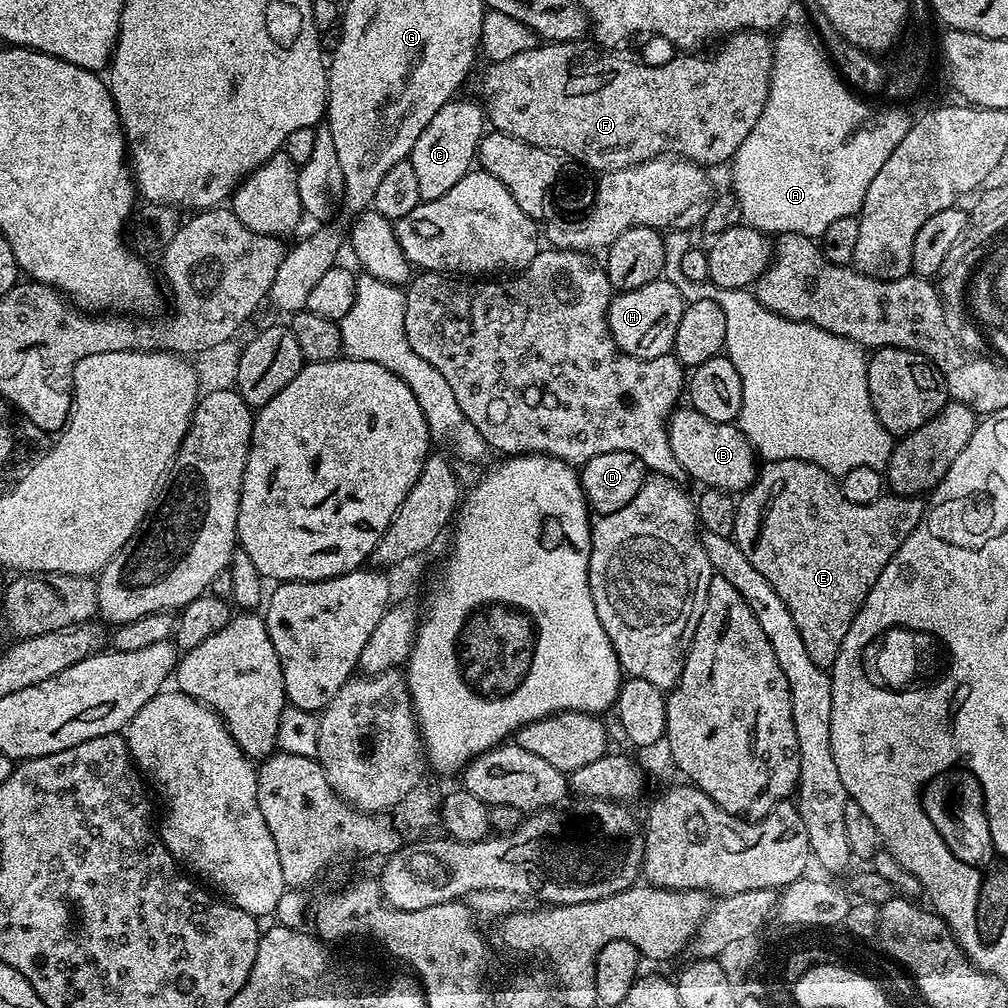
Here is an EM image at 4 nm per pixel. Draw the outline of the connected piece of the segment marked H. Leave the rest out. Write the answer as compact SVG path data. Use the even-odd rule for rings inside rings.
M663 278L646 282L646 286L638 286L638 290L616 292L608 307L610 334L620 351L634 358L649 360L667 356L676 347L678 322L682 322L685 307L682 294Z

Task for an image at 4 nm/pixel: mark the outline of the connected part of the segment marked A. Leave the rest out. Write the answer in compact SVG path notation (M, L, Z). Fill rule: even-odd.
M784 26L779 29L775 37L774 47L772 49L772 77L770 78L770 90L766 98L766 106L762 106L762 114L758 122L754 122L754 130L746 134L746 142L738 146L738 150L732 155L730 169L732 168L732 192L736 195L736 204L740 207L739 219L747 224L749 228L757 228L759 232L765 234L779 234L782 232L793 232L819 238L824 235L826 226L838 222L838 218L857 215L866 198L866 190L870 190L870 182L874 182L874 174L882 170L882 162L894 154L894 146L906 138L910 127L910 119L900 108L871 108L867 104L867 99L861 98L853 89L849 88L840 78L839 72L836 71L831 59L826 55L823 47L814 42L813 37L803 32L800 28L788 28Z

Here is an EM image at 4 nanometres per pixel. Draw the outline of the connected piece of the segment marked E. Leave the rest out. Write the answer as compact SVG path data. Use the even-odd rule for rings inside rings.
M770 460L759 469L756 481L749 488L744 489L742 495L737 499L732 536L742 550L742 554L746 554L746 558L750 558L750 566L754 566L754 570L758 570L758 574L762 574L762 578L766 578L766 582L770 582L770 586L774 586L778 598L782 598L782 602L786 604L786 610L790 610L790 618L794 618L794 626L798 626L798 634L802 634L802 643L806 646L806 654L810 654L810 658L814 658L814 662L819 668L828 670L831 669L834 658L838 658L838 650L842 650L842 638L846 638L846 630L850 630L850 622L854 622L862 602L866 602L866 594L870 594L874 582L878 582L882 570L886 570L890 558L894 558L894 554L902 546L902 542L906 542L906 538L910 538L914 526L918 526L918 522L922 518L925 507L925 501L920 496L895 494L885 494L878 498L878 502L858 506L858 502L846 502L839 483L826 470L805 460Z

